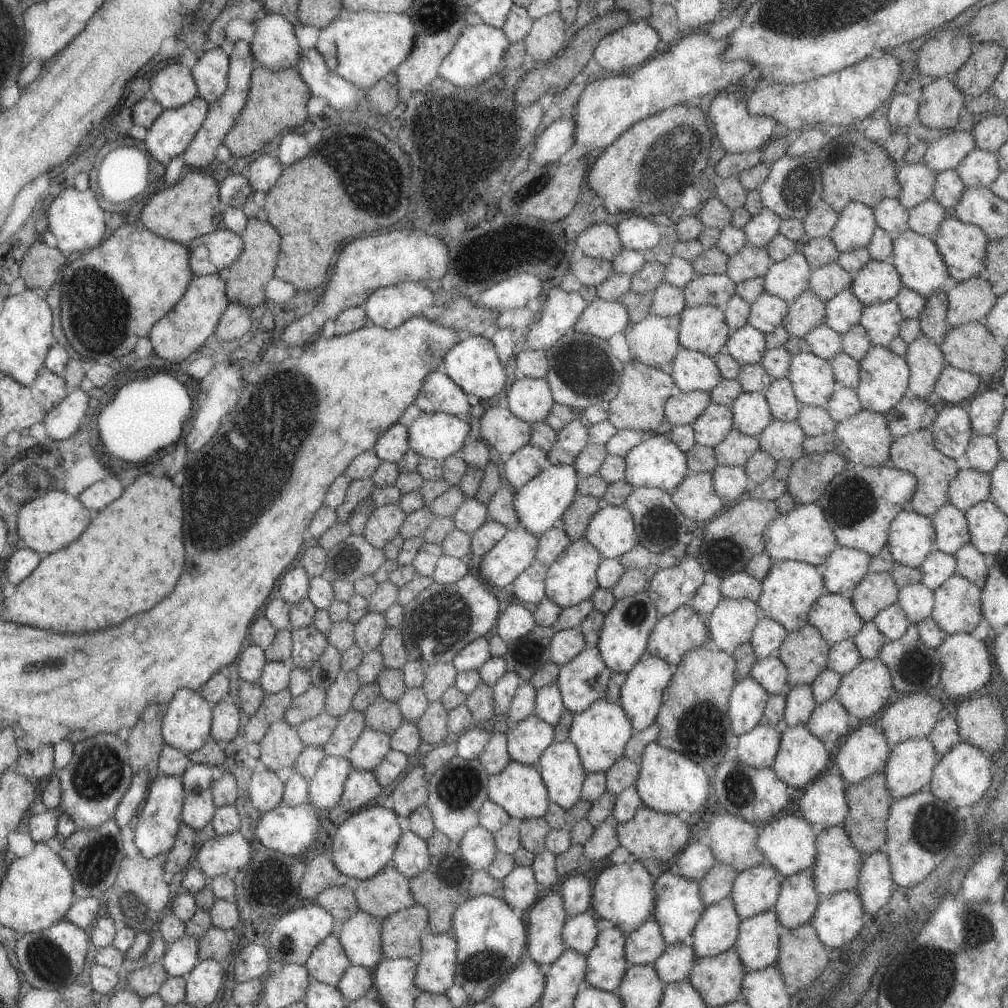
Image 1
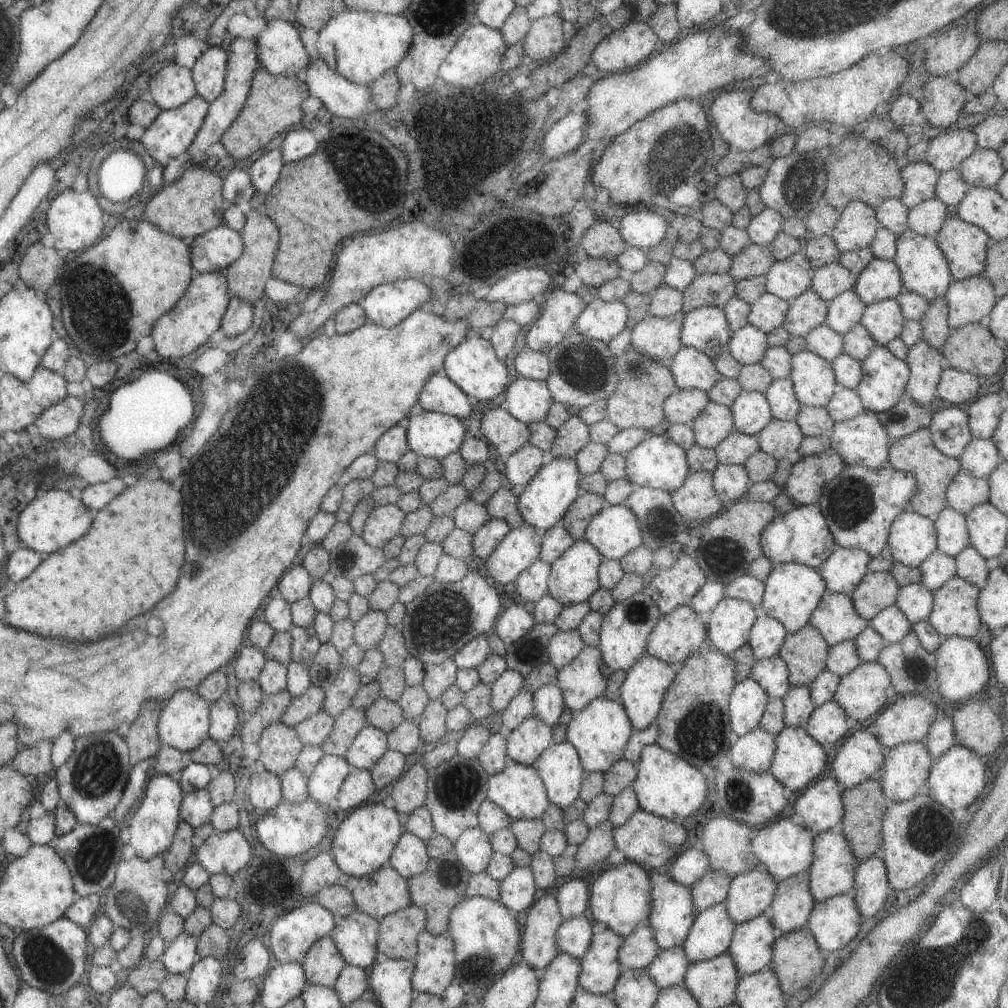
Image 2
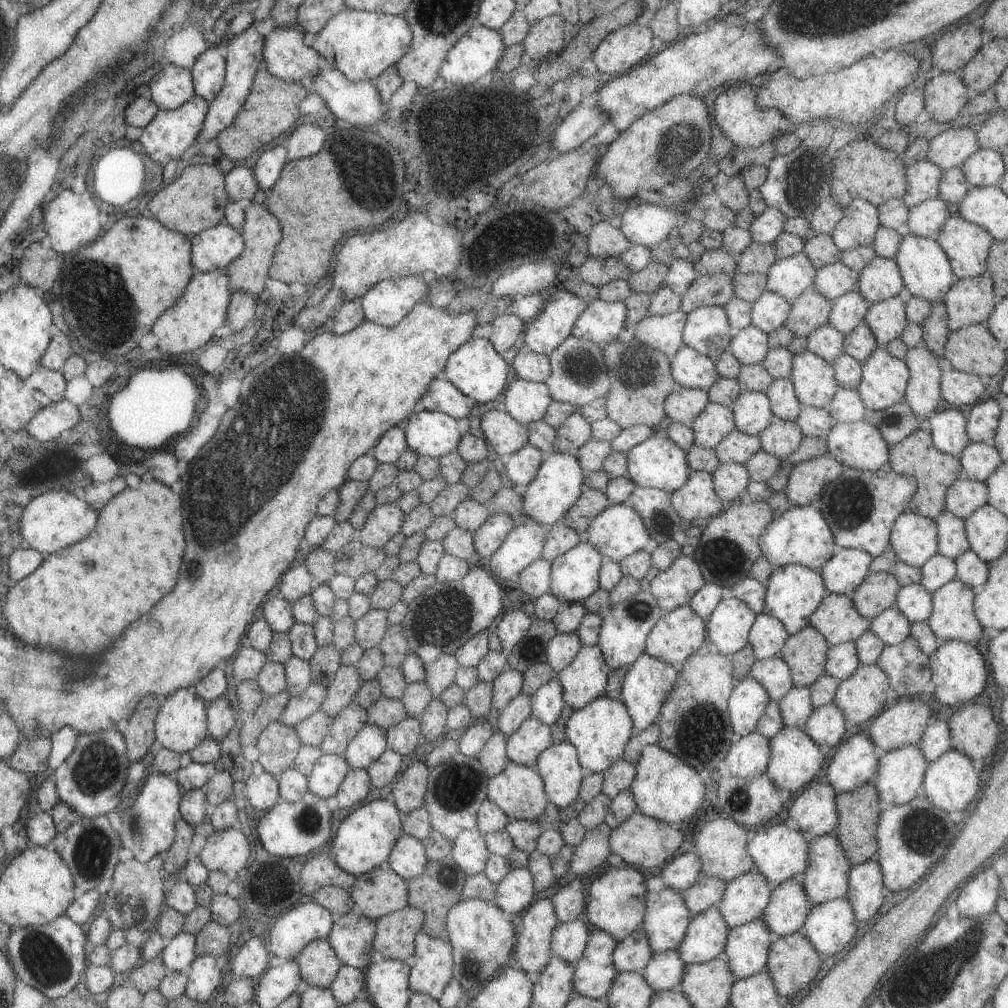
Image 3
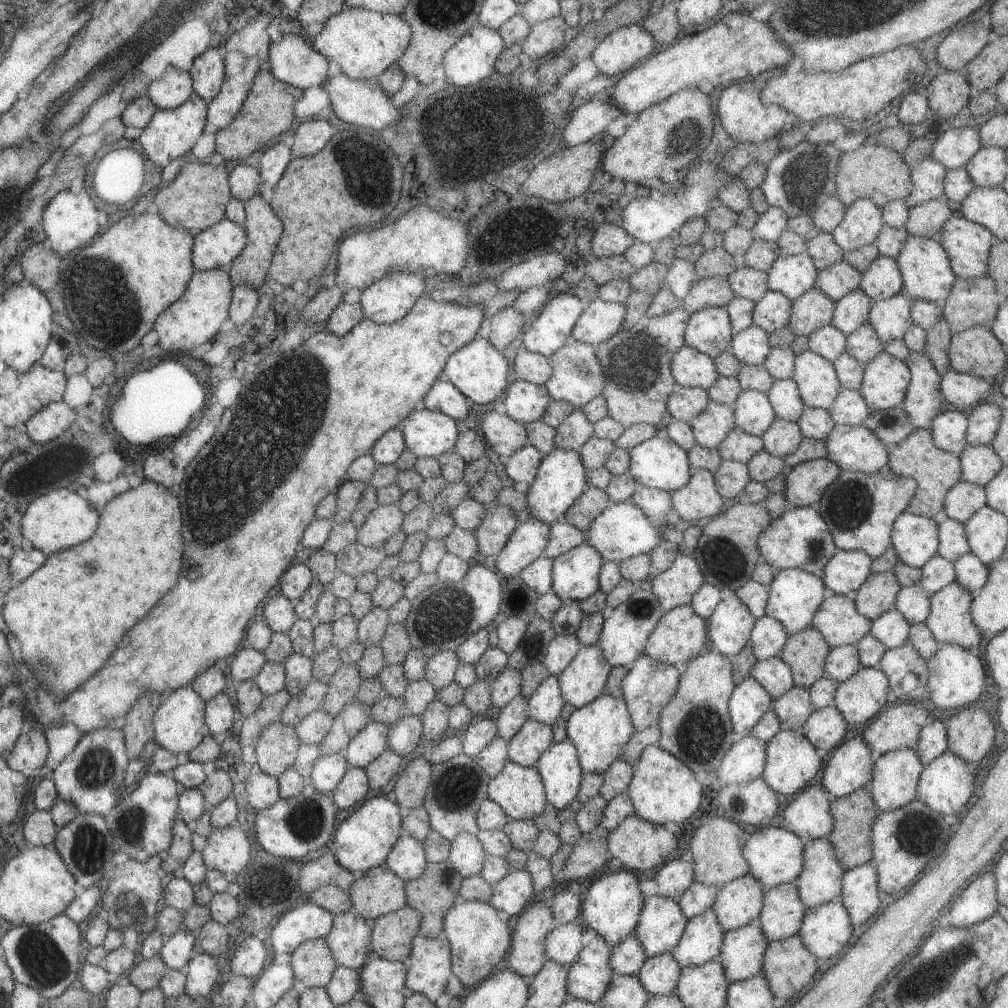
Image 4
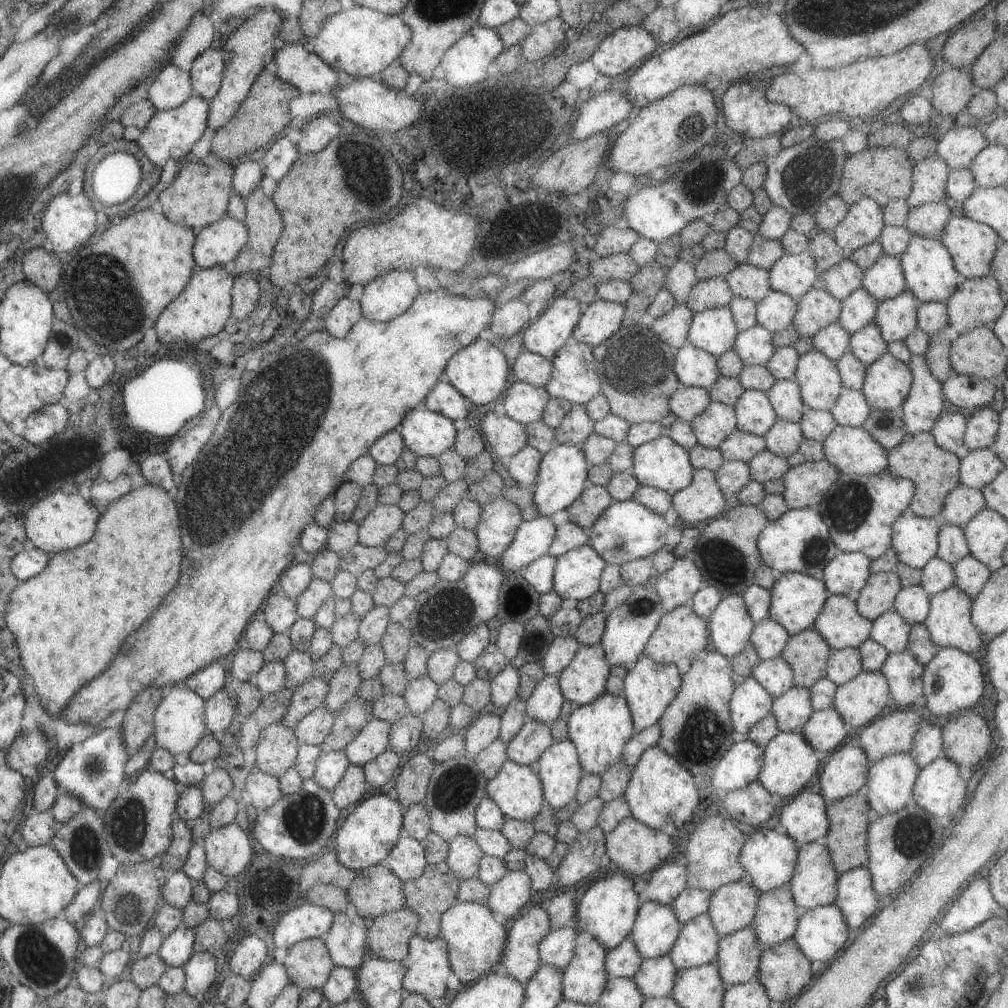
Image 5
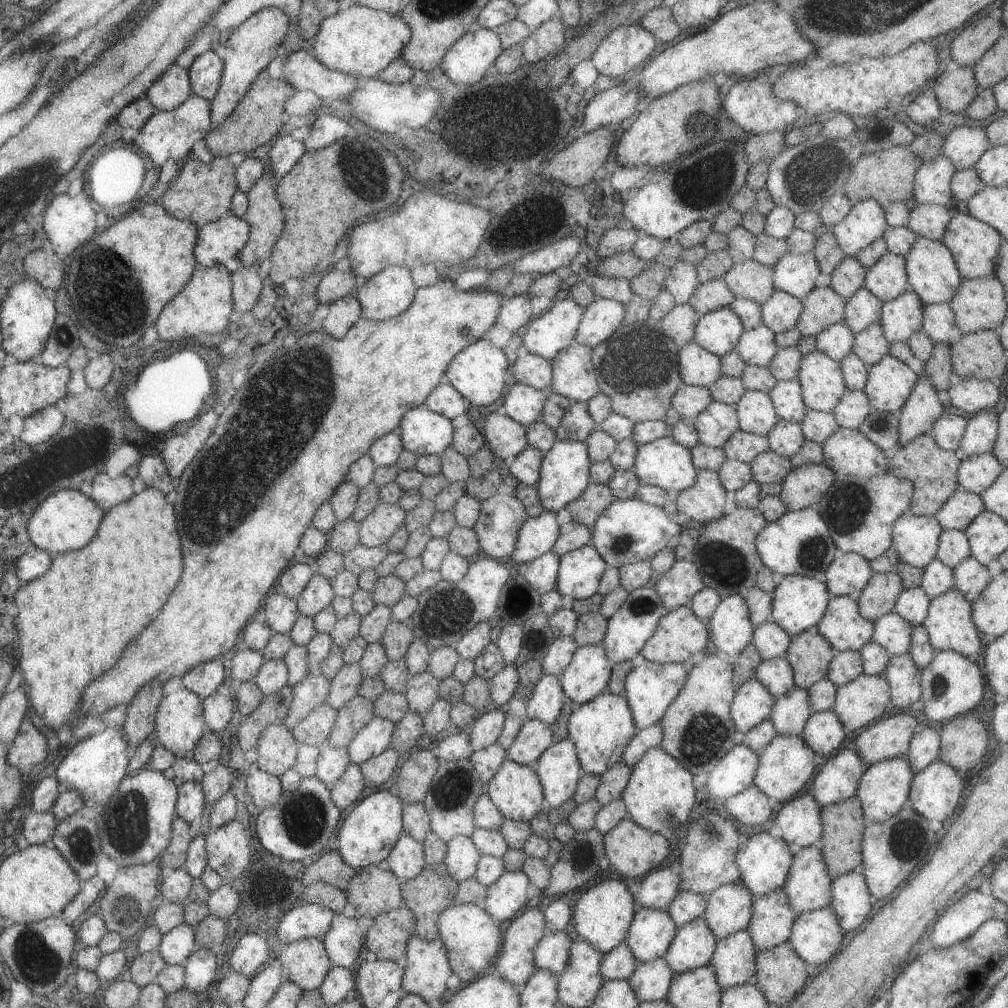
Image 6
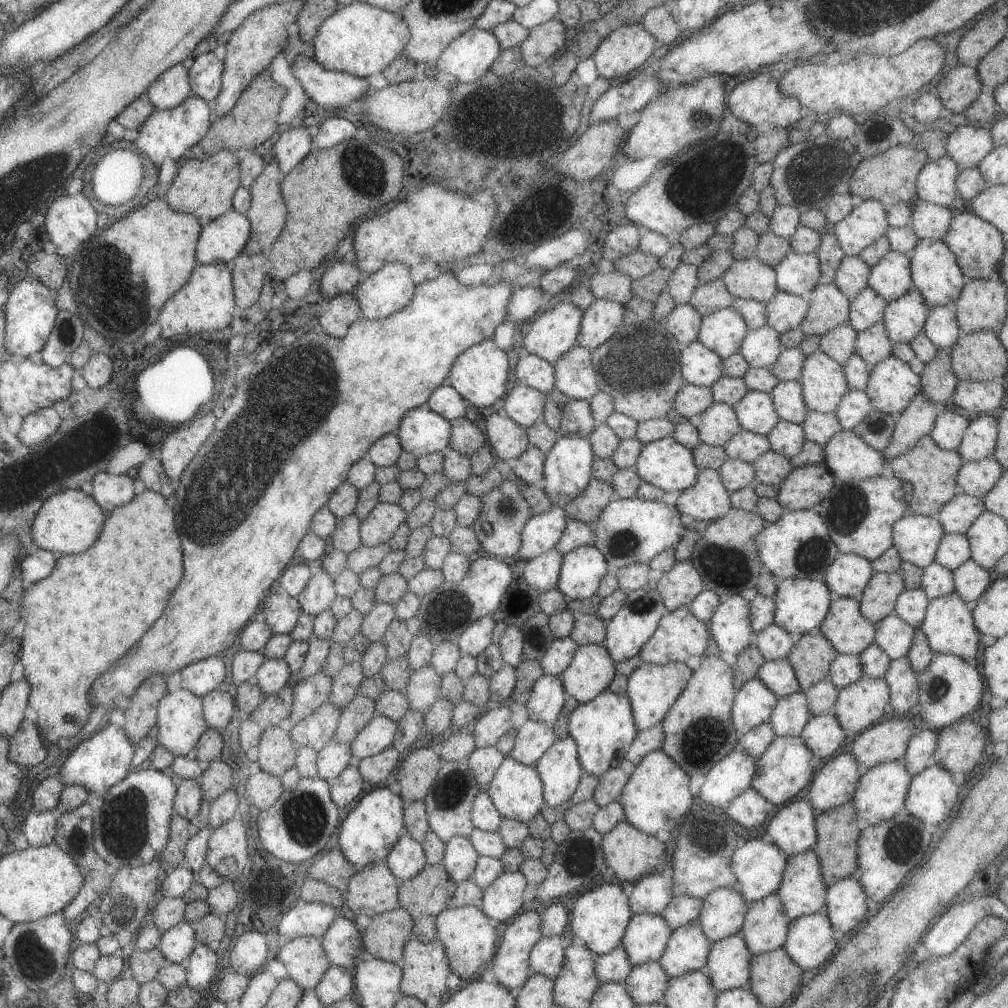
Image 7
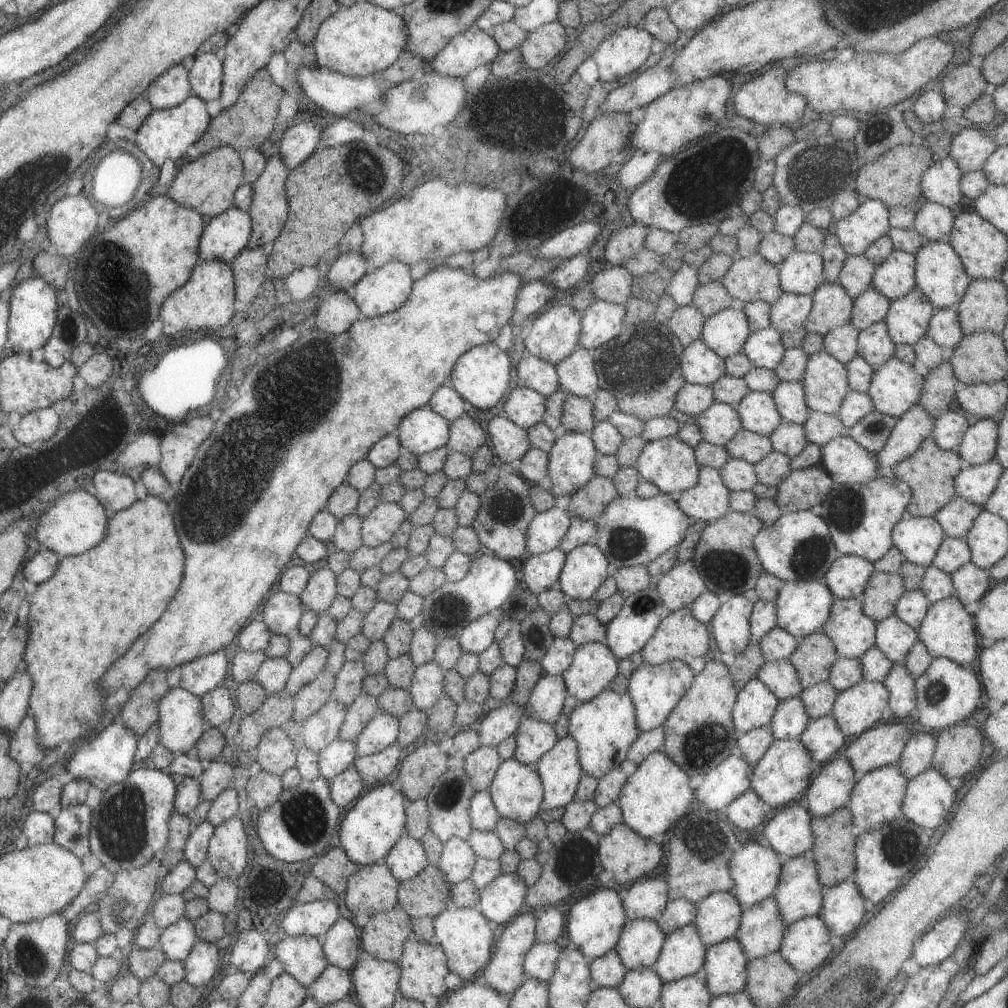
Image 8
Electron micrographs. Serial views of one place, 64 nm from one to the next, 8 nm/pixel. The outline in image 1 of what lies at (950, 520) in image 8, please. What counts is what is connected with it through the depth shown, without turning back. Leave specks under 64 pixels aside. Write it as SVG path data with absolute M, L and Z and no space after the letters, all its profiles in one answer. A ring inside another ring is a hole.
M971 469L958 470L947 487L948 502L965 512L970 506L988 499L990 478Z

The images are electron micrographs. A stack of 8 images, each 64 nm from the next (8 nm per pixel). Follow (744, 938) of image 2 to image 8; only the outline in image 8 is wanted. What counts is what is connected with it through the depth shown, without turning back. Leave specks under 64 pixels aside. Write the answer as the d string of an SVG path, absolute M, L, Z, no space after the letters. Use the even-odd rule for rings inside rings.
M733 936L706 948L700 973L712 997L744 990L748 956Z

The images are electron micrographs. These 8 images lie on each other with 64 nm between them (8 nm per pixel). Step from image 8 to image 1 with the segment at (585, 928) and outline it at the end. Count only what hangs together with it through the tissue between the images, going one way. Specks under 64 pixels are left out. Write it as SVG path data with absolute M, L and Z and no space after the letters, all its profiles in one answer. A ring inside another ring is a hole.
M639 860L607 866L603 868L592 884L590 912L602 924L613 924L628 935L640 924L652 918L655 904L654 878L640 864Z

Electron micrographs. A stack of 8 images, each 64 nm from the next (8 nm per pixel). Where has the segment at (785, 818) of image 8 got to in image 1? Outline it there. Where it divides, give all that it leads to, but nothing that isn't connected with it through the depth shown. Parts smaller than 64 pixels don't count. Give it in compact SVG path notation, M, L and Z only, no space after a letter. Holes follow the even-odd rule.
M821 773L809 783L797 800L799 816L817 830L841 824L848 811L846 787L839 774Z

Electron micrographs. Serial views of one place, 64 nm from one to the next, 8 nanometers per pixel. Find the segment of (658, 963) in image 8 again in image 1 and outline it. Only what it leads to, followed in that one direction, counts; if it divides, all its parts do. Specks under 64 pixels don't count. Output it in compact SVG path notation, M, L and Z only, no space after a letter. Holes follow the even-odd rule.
M729 897L704 908L695 928L685 942L694 950L694 956L712 957L733 946L740 918Z

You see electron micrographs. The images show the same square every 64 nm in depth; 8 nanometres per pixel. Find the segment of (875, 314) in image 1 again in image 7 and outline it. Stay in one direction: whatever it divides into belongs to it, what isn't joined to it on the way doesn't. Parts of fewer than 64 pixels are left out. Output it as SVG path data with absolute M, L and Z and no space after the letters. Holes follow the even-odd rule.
M913 287L899 298L886 302L881 322L890 342L908 343L921 333L928 310L928 304Z

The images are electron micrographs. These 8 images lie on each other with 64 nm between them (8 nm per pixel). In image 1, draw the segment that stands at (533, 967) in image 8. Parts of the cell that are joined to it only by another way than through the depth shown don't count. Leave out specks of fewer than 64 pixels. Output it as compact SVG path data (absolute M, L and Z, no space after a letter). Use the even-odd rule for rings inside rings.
M590 911L568 917L561 929L561 938L566 949L587 954L601 930L602 923Z

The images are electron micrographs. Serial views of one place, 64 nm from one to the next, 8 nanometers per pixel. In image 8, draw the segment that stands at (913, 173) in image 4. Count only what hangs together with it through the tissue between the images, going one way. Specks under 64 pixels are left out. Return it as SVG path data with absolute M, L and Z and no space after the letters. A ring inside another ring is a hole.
M949 155L941 160L933 161L919 181L922 200L951 208L962 197L959 190L959 179L962 174L962 170L959 170Z

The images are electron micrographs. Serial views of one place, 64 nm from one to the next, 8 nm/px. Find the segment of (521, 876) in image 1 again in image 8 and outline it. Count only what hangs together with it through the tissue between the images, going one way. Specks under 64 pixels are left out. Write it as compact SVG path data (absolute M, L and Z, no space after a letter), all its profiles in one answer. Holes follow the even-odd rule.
M500 873L478 891L478 899L473 907L488 921L505 924L519 912L527 887L517 873Z

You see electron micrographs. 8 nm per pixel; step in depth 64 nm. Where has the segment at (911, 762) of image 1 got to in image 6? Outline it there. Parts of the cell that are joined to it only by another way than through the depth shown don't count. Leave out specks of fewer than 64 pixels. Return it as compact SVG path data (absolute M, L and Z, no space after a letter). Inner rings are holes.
M904 756L888 758L865 768L854 794L860 802L865 824L868 825L893 816L908 799L913 777L914 772Z

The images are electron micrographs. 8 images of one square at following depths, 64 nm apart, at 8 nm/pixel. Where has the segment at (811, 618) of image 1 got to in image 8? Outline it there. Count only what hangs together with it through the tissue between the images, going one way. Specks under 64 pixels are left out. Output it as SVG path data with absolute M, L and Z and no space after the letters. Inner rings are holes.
M858 598L834 599L831 603L827 620L819 630L832 642L836 658L855 658L874 645L876 623L861 612Z

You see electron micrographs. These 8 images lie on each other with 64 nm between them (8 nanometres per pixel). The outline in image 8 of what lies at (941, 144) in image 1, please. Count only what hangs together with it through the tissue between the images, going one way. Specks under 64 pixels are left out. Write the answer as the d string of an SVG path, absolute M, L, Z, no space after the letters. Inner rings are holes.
M964 128L950 138L949 156L963 173L977 170L995 150L996 144L987 132Z

